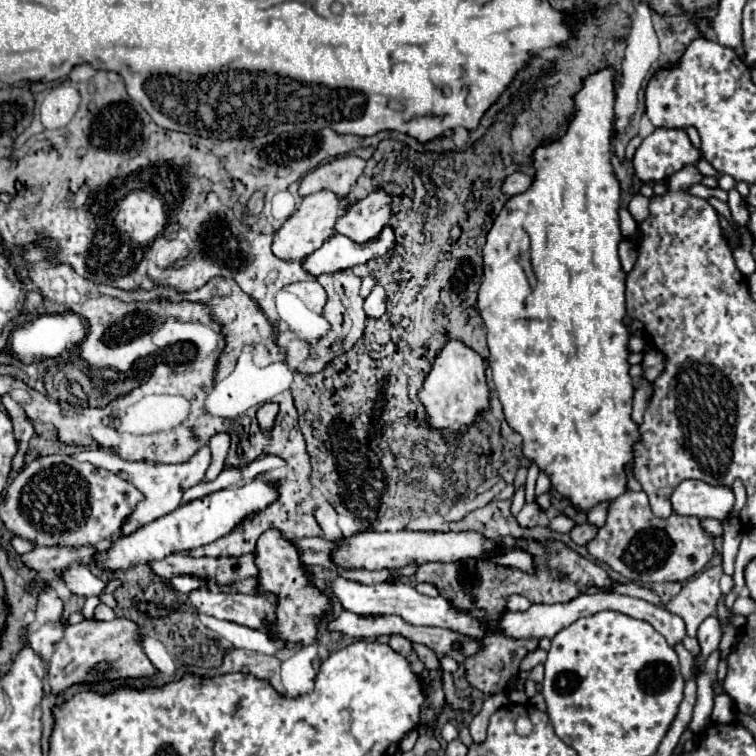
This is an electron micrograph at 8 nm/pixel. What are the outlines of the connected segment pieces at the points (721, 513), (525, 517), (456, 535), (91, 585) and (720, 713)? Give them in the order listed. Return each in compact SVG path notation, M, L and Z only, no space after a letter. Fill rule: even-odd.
M684 480L672 494L672 508L678 514L726 520L734 506L734 492L728 486L712 486L702 480Z
M534 502L534 504L526 504L522 510L520 510L520 514L516 516L516 522L522 526L522 528L532 528L532 526L536 526L538 522L540 522L540 508L538 508L538 504Z
M358 532L346 538L344 544L332 554L332 560L338 568L402 568L408 564L426 564L426 562L458 562L468 558L486 556L486 560L494 560L494 564L506 564L510 568L518 568L522 572L534 572L534 558L524 548L512 548L504 542L490 540L478 532Z
M74 566L74 568L60 572L56 578L60 582L64 582L70 588L70 592L74 592L78 596L98 596L104 604L108 604L110 608L116 608L116 598L112 594L102 594L104 582L100 578L96 578L88 568Z
M714 682L714 710L712 710L712 720L714 722L732 722L736 716L736 708L732 698L724 692L720 682Z

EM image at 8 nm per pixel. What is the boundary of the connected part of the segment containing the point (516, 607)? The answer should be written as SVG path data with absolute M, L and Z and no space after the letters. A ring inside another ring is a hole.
M514 594L514 596L506 598L506 608L512 610L512 612L524 612L524 610L530 608L530 600L526 600L524 596Z

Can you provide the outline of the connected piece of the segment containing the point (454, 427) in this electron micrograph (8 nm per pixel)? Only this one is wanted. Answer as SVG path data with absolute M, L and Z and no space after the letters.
M448 338L448 342L438 350L438 356L434 358L430 372L426 374L422 390L418 390L418 398L426 414L426 428L462 432L464 428L474 424L476 418L488 410L490 390L486 380L484 358L480 358L478 352L474 352L460 340Z

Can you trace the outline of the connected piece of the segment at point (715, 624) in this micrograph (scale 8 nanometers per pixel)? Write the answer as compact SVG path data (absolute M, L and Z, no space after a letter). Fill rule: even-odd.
M708 616L698 628L698 642L702 648L702 654L700 654L700 658L696 658L696 666L704 664L706 658L710 656L710 652L718 650L720 636L722 636L722 628L720 628L718 616Z

